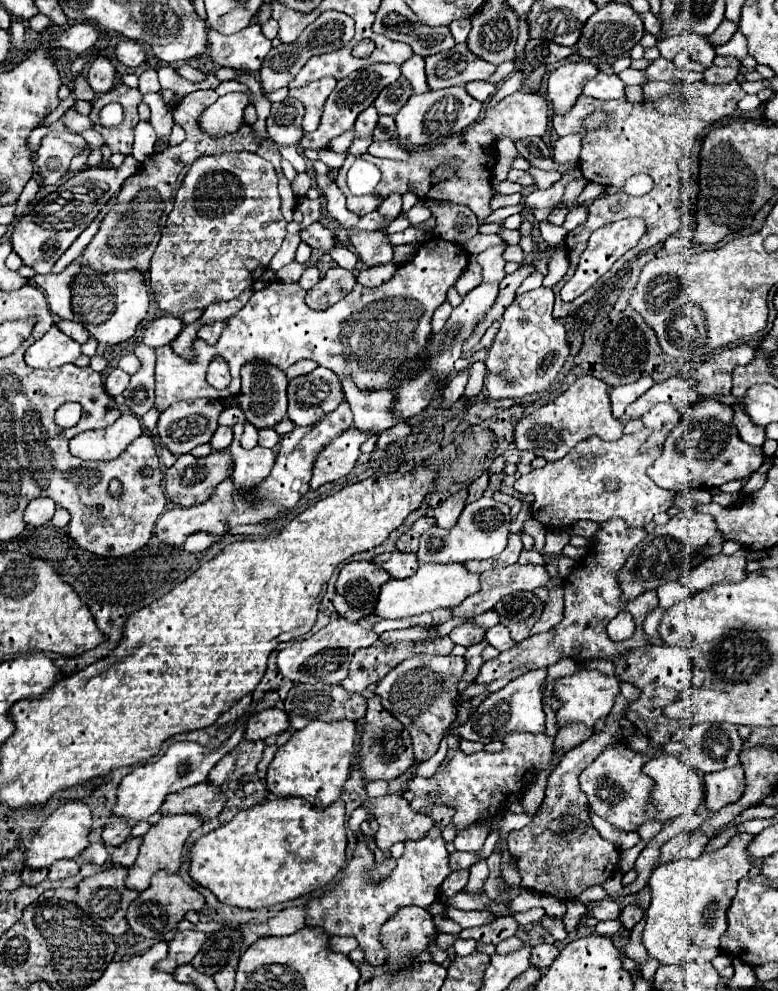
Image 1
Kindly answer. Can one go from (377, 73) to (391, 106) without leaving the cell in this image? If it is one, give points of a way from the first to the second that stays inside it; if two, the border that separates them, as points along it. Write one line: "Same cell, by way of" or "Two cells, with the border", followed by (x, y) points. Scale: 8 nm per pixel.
Two cells, with the border (373, 105), (378, 94), (386, 86), (393, 84), (401, 77)

